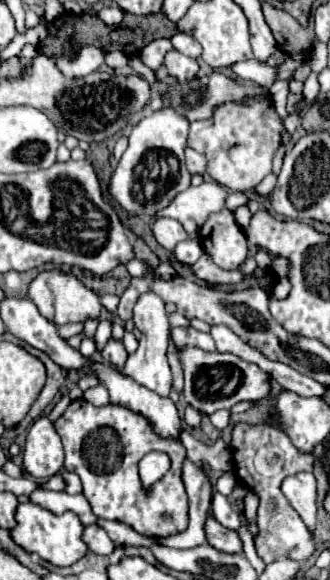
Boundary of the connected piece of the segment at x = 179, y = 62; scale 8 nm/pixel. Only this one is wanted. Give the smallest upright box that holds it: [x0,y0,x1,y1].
[166,50,198,82]

